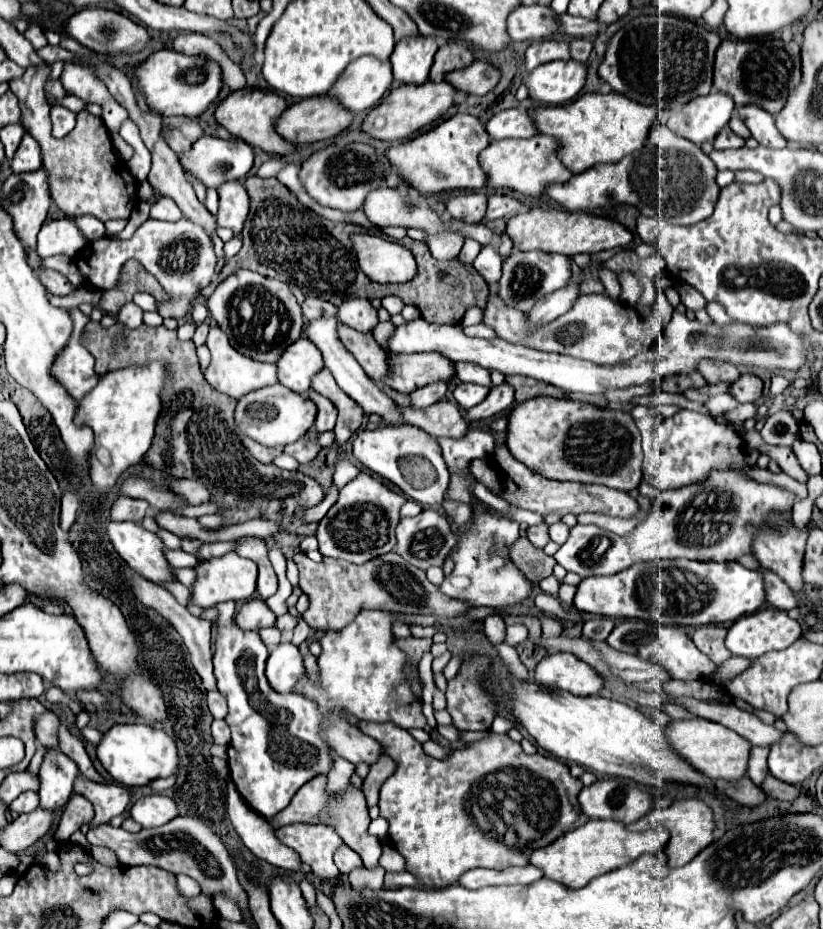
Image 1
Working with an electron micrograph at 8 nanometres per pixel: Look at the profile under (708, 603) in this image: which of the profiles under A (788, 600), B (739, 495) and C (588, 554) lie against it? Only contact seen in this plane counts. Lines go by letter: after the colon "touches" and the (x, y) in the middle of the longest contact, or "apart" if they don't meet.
A: touches (763, 587)
B: touches (695, 559)
C: touches (608, 574)

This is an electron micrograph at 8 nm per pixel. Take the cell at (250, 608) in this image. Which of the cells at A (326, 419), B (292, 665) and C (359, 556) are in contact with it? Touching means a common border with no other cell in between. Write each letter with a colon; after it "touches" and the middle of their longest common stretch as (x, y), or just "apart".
A: apart
B: apart
C: apart

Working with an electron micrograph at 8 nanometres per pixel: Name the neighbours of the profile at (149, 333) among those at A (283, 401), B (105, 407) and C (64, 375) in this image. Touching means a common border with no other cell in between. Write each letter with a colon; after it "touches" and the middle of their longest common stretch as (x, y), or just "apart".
A: touches (234, 420)
B: touches (160, 395)
C: touches (94, 369)

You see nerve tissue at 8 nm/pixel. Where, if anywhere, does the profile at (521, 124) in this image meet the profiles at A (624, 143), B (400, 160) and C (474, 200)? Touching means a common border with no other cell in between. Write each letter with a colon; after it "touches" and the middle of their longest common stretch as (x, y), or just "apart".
A: touches (533, 122)
B: touches (487, 133)
C: apart

